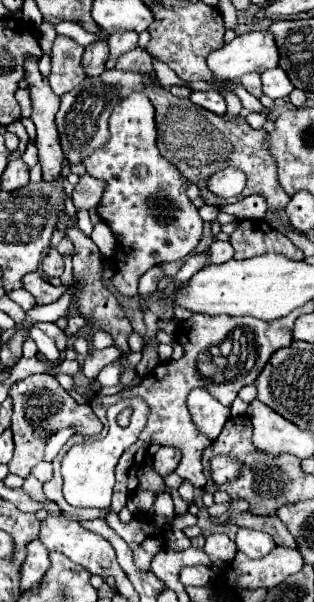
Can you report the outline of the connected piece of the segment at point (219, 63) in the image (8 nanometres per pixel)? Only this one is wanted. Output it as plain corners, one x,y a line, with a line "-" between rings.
248,32
236,36
224,48
208,56
208,66
216,80
238,80
246,72
258,72
278,66
278,48
274,36
264,32

